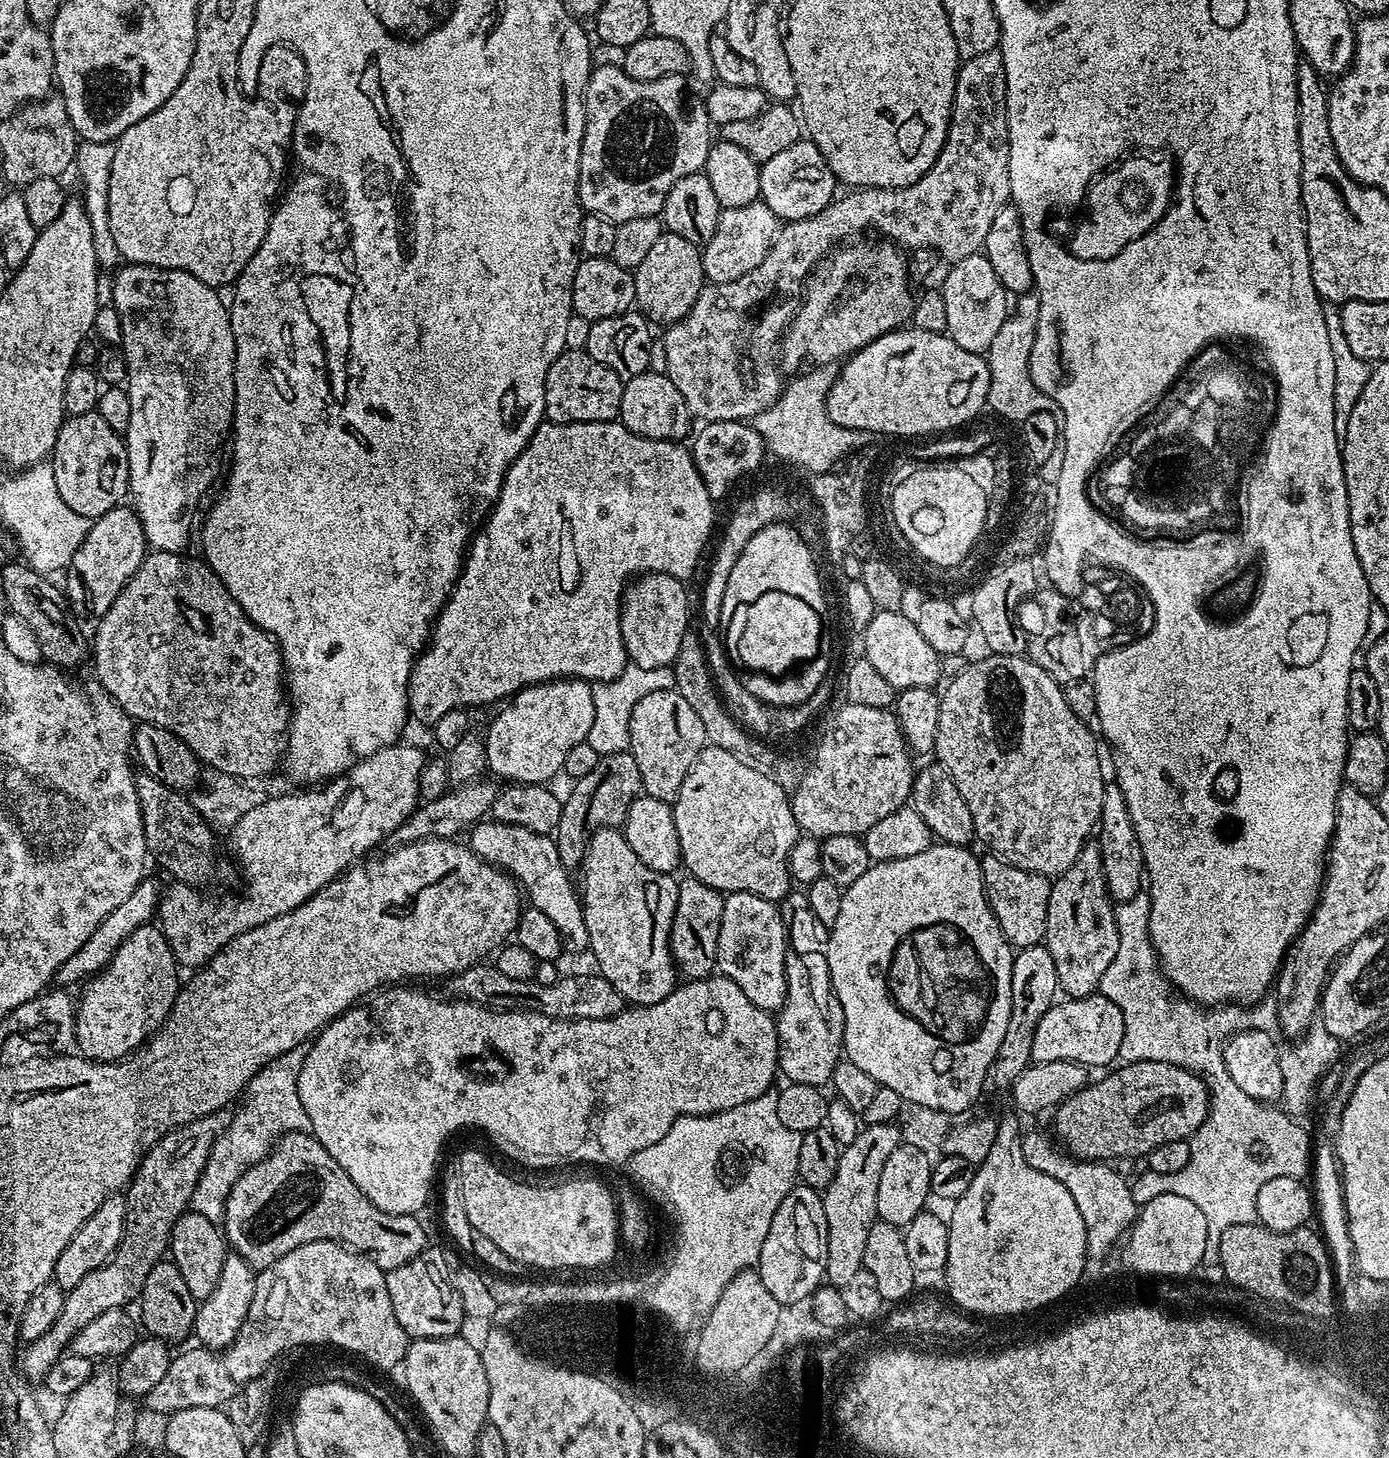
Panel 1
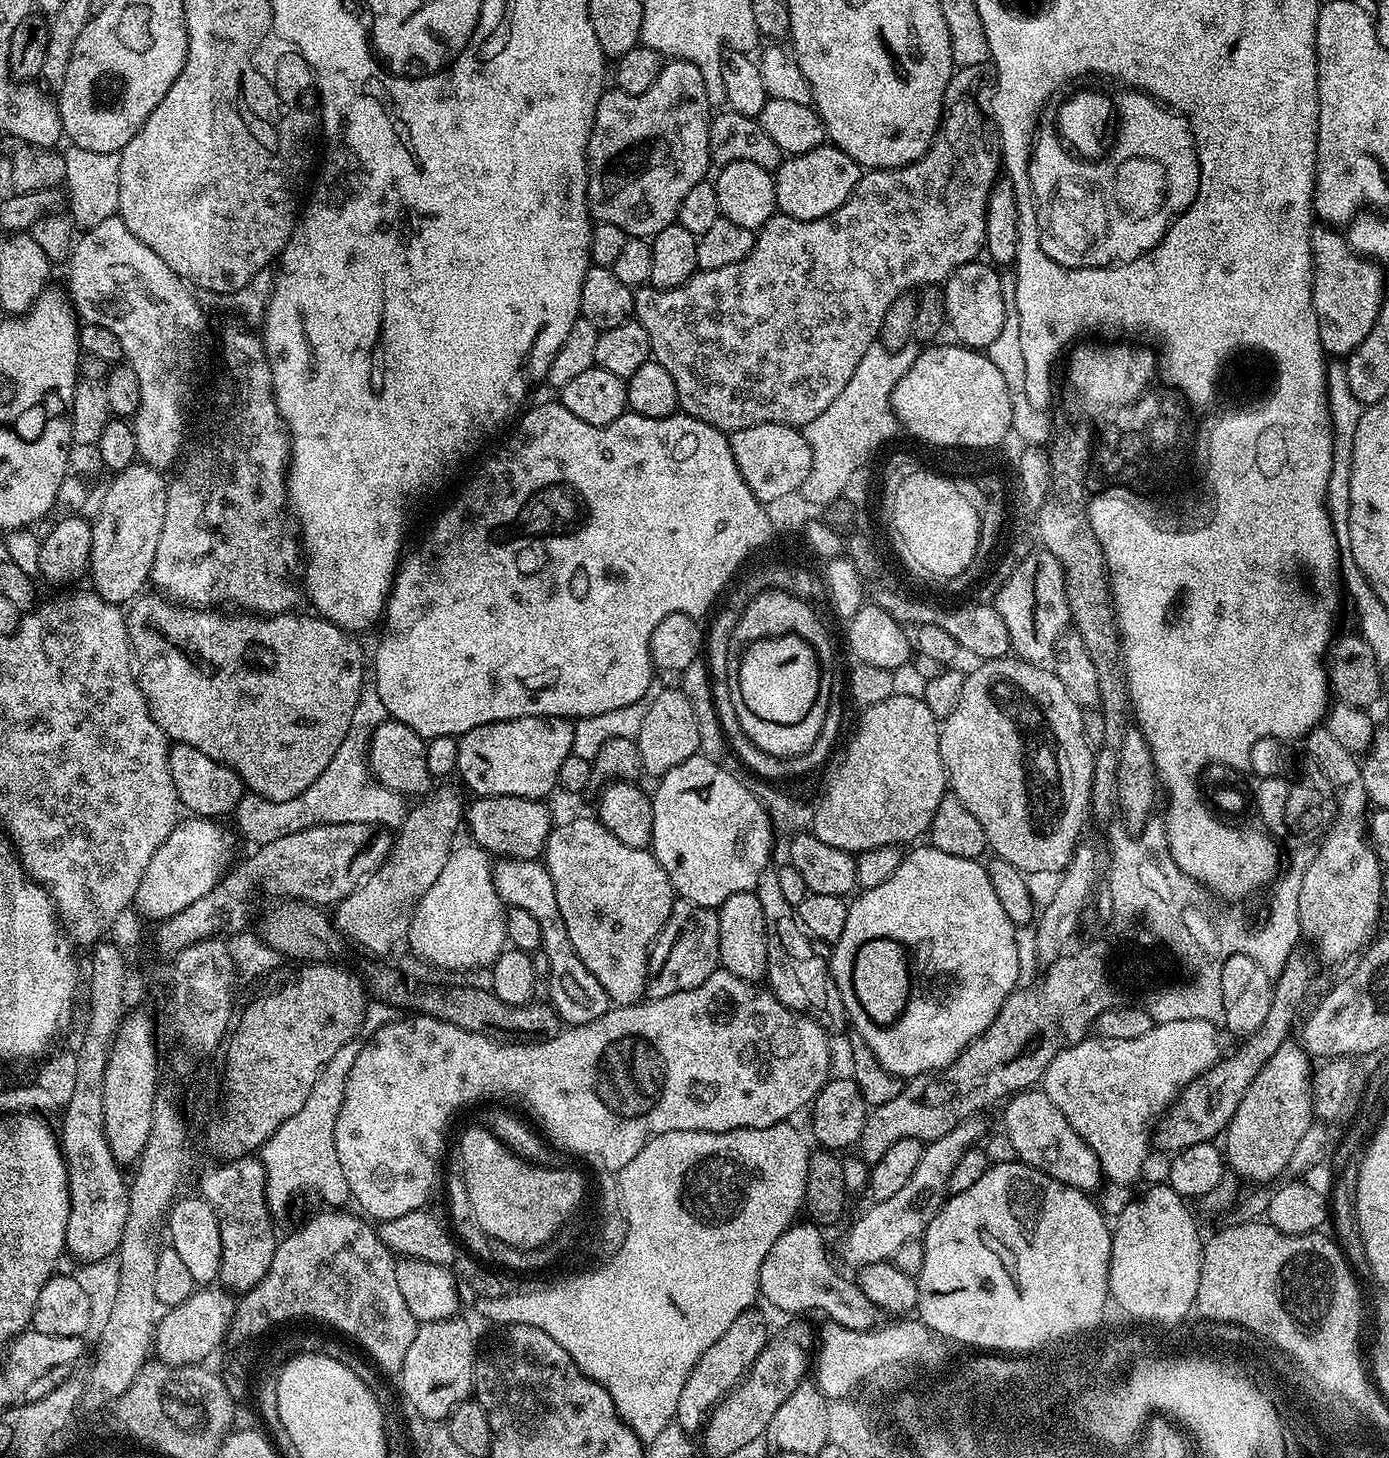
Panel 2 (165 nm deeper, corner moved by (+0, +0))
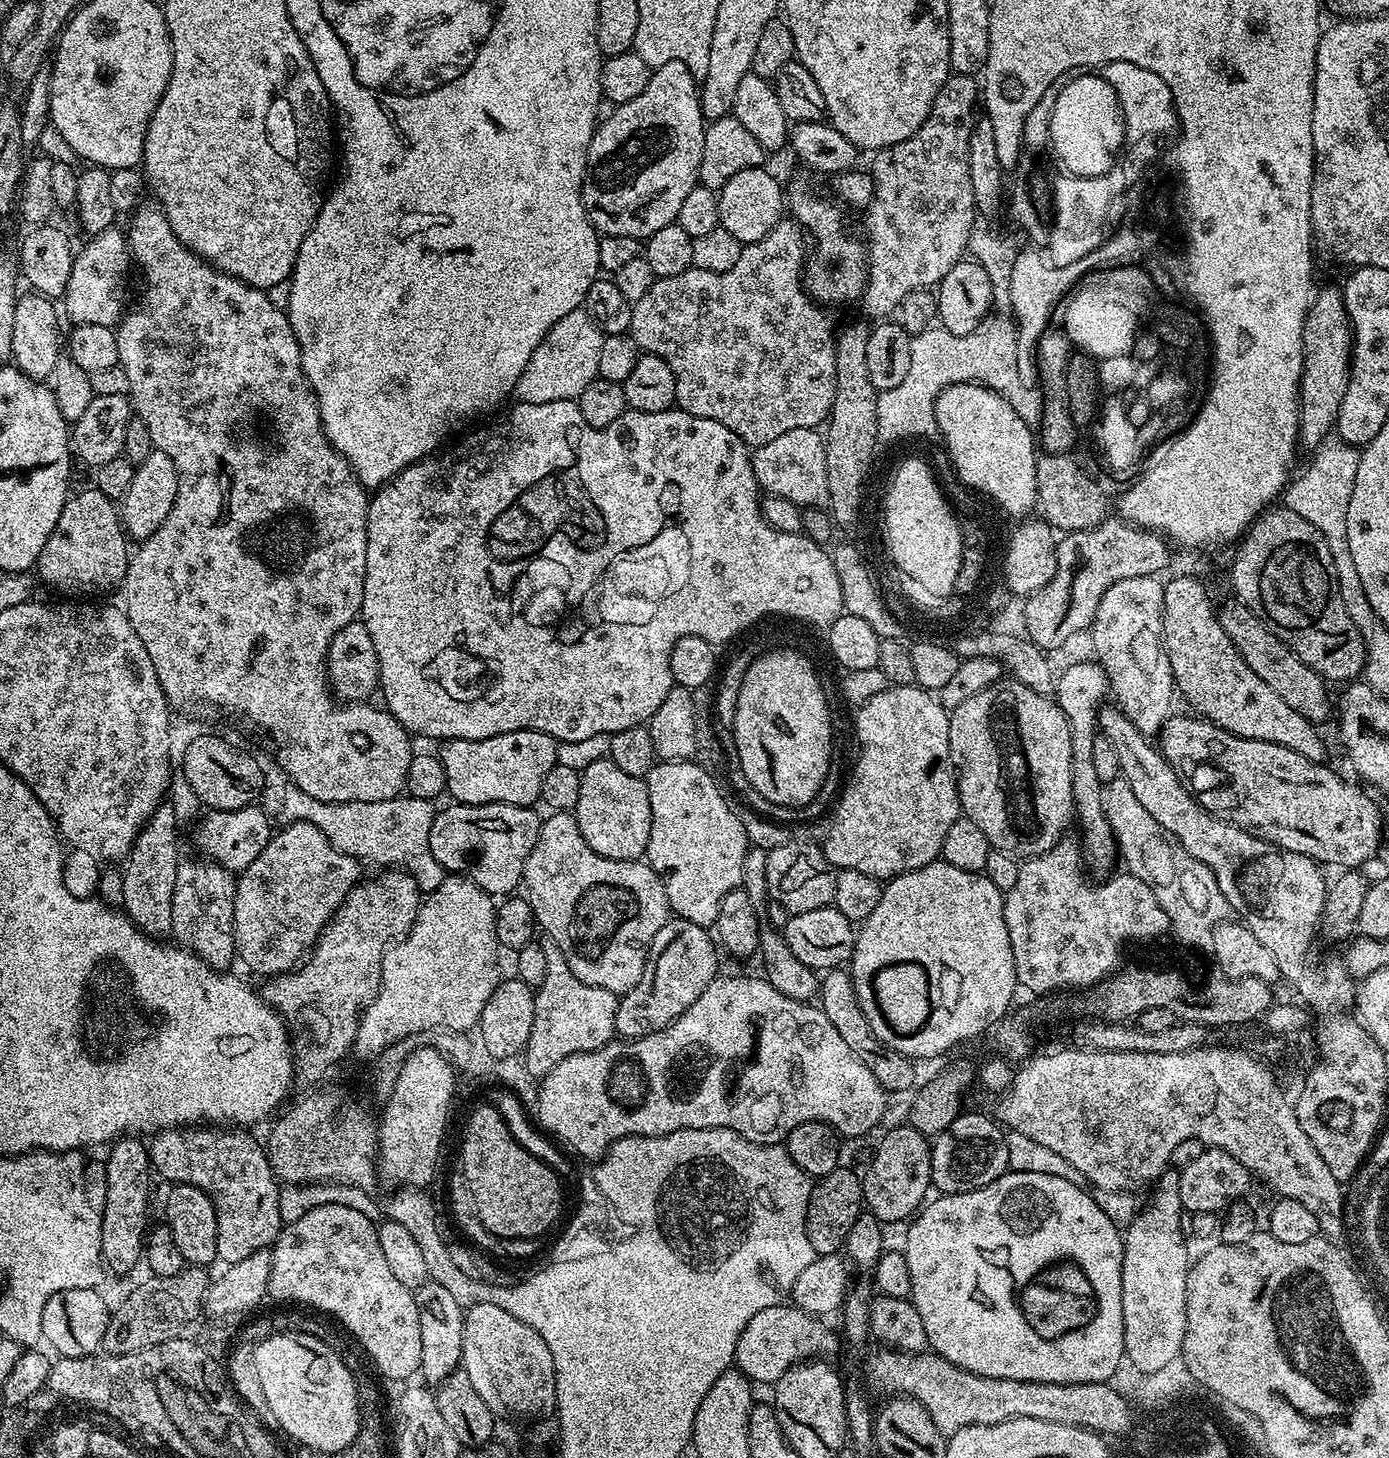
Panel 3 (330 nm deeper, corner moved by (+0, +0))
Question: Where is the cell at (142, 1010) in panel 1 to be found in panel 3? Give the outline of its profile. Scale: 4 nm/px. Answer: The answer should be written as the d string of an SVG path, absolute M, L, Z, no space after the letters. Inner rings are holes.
M121 1138L107 1149L108 1161L102 1164L104 1181L106 1182L106 1202L102 1210L102 1250L100 1251L103 1263L112 1272L128 1272L136 1263L141 1263L146 1243L148 1224L148 1195L152 1192L152 1176L148 1148L140 1138Z

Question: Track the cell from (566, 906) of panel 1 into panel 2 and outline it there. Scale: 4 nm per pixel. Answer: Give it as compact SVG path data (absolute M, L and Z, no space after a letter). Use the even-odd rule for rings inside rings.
M500 858L495 861L492 874L494 886L508 908L527 910L533 918L538 918L538 927L542 929L540 946L550 962L550 974L546 978L547 999L557 1017L568 1026L597 1020L608 1011L610 1001L602 982L582 966L582 958L578 958L574 946L570 946L570 934L566 934L566 922L562 922L562 914L558 914L558 900L554 898L554 882L550 882L548 869L539 859Z

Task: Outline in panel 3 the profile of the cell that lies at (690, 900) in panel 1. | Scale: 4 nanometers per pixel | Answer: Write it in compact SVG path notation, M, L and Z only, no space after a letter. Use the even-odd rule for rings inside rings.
M669 918L654 934L654 942L648 951L646 966L642 970L642 978L638 978L638 986L634 986L619 997L616 1005L616 1031L621 1037L637 1040L640 1036L649 1036L655 1032L660 1032L666 1026L670 1026L677 1018L685 1012L710 986L710 982L716 979L718 969L716 969L716 952L718 944L713 933L709 929L698 926L694 922L686 922L679 918Z

